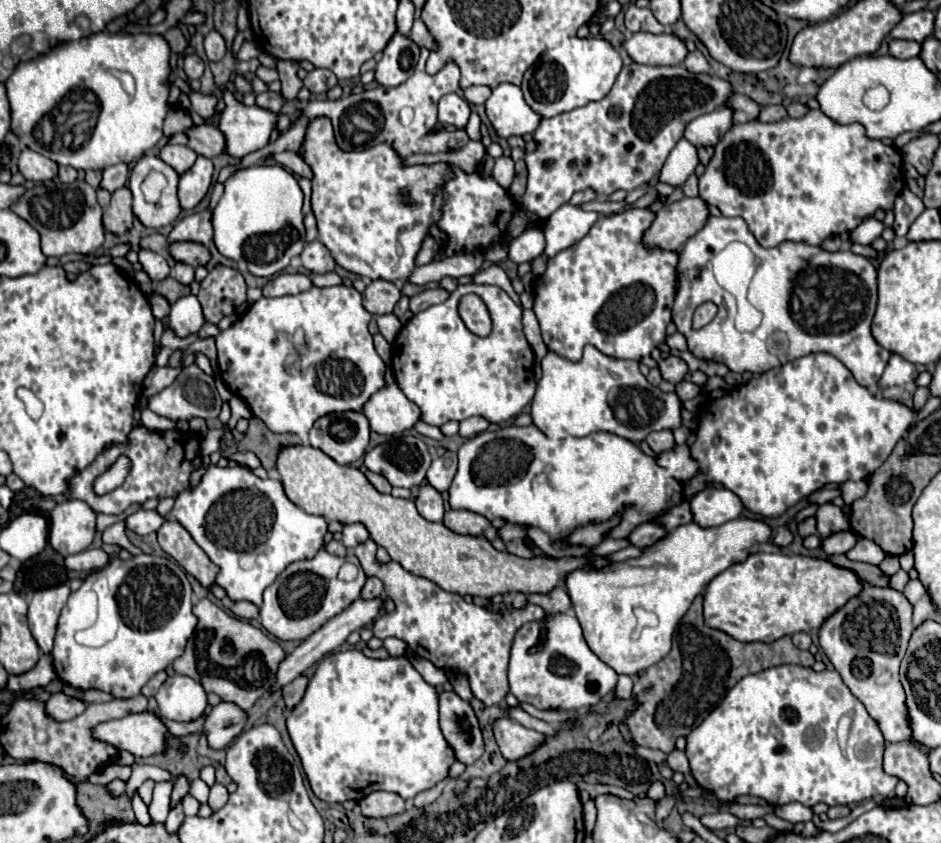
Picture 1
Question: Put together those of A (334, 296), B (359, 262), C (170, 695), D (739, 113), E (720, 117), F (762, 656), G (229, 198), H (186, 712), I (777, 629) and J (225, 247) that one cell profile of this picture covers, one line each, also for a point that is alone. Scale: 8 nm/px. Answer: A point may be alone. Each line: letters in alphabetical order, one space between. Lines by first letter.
A
B
C H
D
E
F
G J
I

